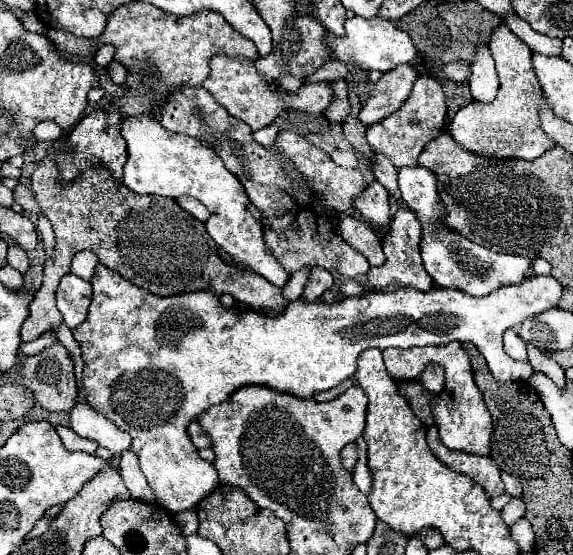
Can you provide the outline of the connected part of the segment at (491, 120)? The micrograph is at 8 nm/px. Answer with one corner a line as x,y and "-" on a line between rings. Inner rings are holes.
501,23
489,41
489,49
493,53
497,73
501,79
501,87
497,97
491,103
471,101
461,107
453,121
447,125
447,133
459,143
465,151
487,157
487,159
523,159
533,161
549,151
553,141
541,133
541,121
537,117
537,105
541,103
541,87
535,77
531,63
531,49
511,33
511,29

